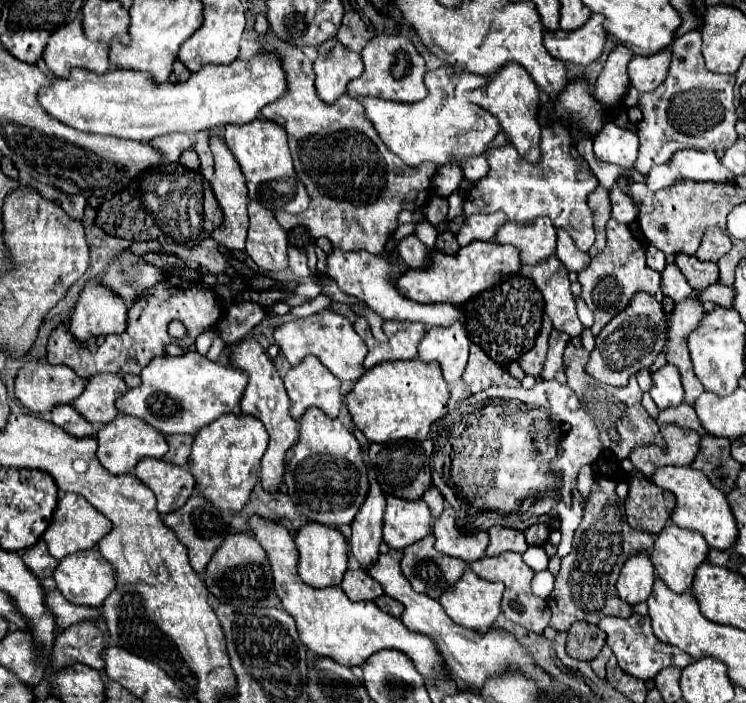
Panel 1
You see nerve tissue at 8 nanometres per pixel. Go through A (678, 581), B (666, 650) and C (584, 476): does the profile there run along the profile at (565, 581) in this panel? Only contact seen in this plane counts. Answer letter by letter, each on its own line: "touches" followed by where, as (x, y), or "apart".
A: touches (653, 543)
B: touches (614, 616)
C: touches (590, 489)

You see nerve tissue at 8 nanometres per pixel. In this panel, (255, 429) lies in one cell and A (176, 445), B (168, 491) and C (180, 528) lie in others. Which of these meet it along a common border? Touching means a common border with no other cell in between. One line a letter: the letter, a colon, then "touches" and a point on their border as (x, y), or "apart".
A: touches (191, 447)
B: touches (193, 477)
C: touches (215, 504)

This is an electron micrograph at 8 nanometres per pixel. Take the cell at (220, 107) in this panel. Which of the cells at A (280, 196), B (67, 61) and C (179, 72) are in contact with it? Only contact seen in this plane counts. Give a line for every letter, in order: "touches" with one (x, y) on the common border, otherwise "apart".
A: touches (242, 123)
B: touches (84, 68)
C: touches (180, 81)

